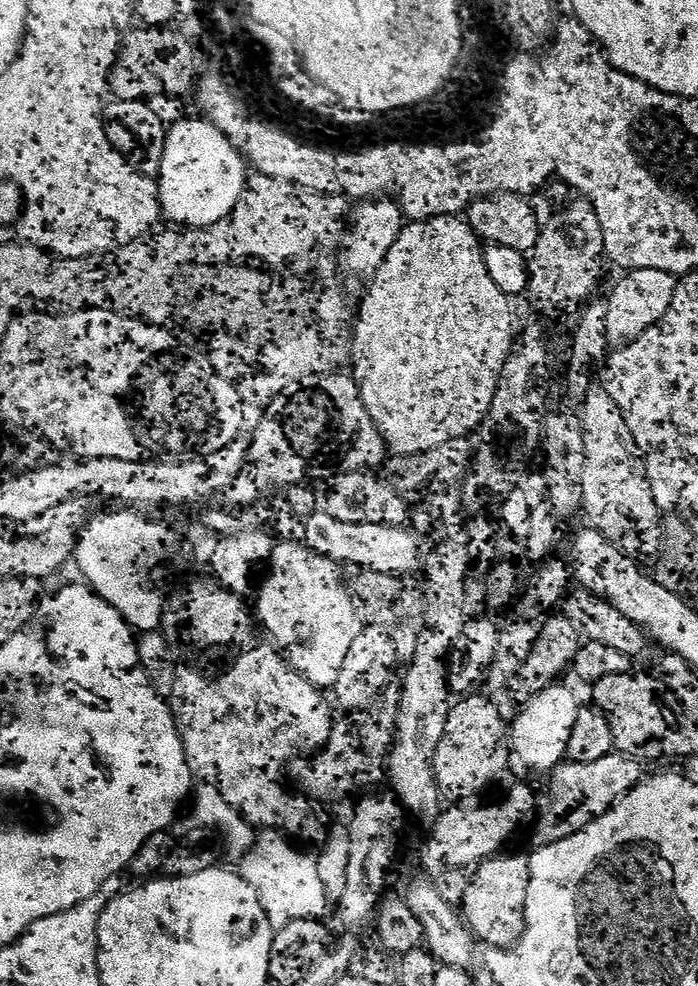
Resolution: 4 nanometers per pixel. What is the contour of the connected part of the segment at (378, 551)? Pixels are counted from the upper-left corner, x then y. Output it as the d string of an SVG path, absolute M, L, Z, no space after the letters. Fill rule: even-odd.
M318 511L303 521L304 547L334 560L341 566L353 564L353 569L374 570L378 574L400 576L404 572L416 572L420 566L420 541L411 531L403 527L388 525L355 524L354 522L338 522L327 514Z

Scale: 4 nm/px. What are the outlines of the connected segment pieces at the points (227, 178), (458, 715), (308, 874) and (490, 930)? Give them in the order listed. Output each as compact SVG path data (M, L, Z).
M185 118L168 128L166 150L162 154L160 185L160 210L173 225L190 228L208 228L214 222L224 220L232 213L244 189L246 161L240 151L219 132L209 120Z
M468 694L452 704L446 718L446 734L438 742L438 750L432 759L436 771L436 784L441 790L453 788L464 796L484 792L508 768L510 760L510 724L500 713L500 708L484 696Z
M264 830L255 837L255 844L238 864L240 875L258 894L258 902L262 902L262 910L266 910L266 918L272 923L273 929L299 920L324 920L330 911L326 893L322 891L322 882L318 878L316 856L307 856L299 850L304 851L289 837Z
M497 854L471 873L462 905L462 919L481 945L503 950L522 938L526 926L526 890L530 890L528 856Z

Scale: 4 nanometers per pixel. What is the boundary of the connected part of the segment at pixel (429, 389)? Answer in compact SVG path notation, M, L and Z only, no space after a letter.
M440 215L440 216L439 216L439 217L438 217L438 218L432 218L432 219L426 219L426 220L419 220L419 221L411 221L411 222L410 222L410 223L407 223L407 224L406 224L406 225L405 225L405 228L404 228L404 229L403 229L403 231L401 231L401 232L400 232L400 234L399 234L399 236L398 236L398 241L397 241L397 242L394 242L394 246L392 246L392 247L391 247L391 248L390 248L390 253L388 253L388 254L386 254L386 258L385 258L385 260L384 260L384 261L383 261L383 262L382 262L382 264L381 264L381 266L380 266L380 268L378 268L378 269L376 269L376 270L375 270L375 272L374 272L374 275L373 275L373 276L372 276L372 277L371 277L371 280L370 280L370 283L372 283L372 285L370 285L370 286L369 286L369 288L368 288L368 293L366 293L366 294L365 294L365 296L364 296L364 301L362 301L362 302L361 302L361 304L360 304L360 308L359 308L359 304L358 304L358 311L357 311L357 312L356 312L356 313L355 313L355 316L354 316L354 331L353 331L353 332L352 332L352 333L351 333L351 338L352 338L352 355L351 355L351 357L350 357L350 375L351 375L351 377L352 377L352 379L353 379L353 380L355 380L355 382L356 382L356 385L357 385L357 386L358 386L358 390L359 390L359 391L360 391L360 397L361 397L361 398L362 398L362 402L363 402L363 403L364 403L364 405L365 405L365 406L366 406L366 410L367 410L367 411L368 411L368 413L369 413L369 414L370 414L370 418L372 418L372 419L373 419L373 420L374 420L374 426L378 426L378 430L379 430L379 431L380 431L380 434L381 434L381 436L382 436L382 438L383 438L383 439L384 439L384 447L385 447L385 449L387 449L387 451L388 451L388 452L389 452L389 453L391 453L391 455L392 455L392 456L409 456L409 455L410 455L410 454L422 454L422 453L423 453L423 452L425 452L425 451L426 451L426 450L434 450L434 446L442 446L442 442L454 442L454 438L462 438L462 437L463 437L463 436L466 436L466 437L471 437L471 436L472 436L472 435L473 435L473 433L475 433L475 431L476 431L476 429L477 429L477 428L479 428L479 427L480 427L480 424L481 424L481 423L482 423L482 421L483 421L483 420L484 420L484 419L485 419L485 418L486 418L486 410L490 410L490 402L494 402L494 390L498 390L498 378L499 378L499 377L500 377L500 375L501 375L501 374L502 374L502 366L506 366L506 358L507 358L507 357L508 357L508 355L509 355L509 354L510 354L510 350L511 350L511 349L512 349L512 341L513 341L513 339L514 339L514 327L513 327L513 328L512 328L512 304L513 304L513 301L512 301L512 300L511 300L511 299L510 299L510 297L508 297L508 296L507 296L507 295L506 295L506 294L502 294L502 290L498 290L498 286L497 286L497 284L496 284L496 283L494 283L494 278L490 278L490 270L486 270L486 258L485 258L485 257L484 257L484 251L483 251L483 249L484 249L484 246L483 246L483 243L482 243L482 242L481 242L481 241L480 241L480 240L479 240L479 239L478 239L478 238L477 238L477 236L476 236L476 235L475 235L475 234L474 234L474 232L473 232L473 230L472 230L472 227L470 227L470 226L469 226L469 224L468 224L468 222L467 222L467 221L466 221L466 220L465 220L465 219L464 219L464 218L463 218L463 217L460 217L460 216L452 216L452 215Z

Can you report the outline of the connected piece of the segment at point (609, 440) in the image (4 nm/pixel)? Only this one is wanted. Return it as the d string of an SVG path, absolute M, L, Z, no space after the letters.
M594 386L584 397L580 409L585 439L586 473L582 478L583 515L586 514L589 527L601 533L610 543L627 556L638 558L639 555L655 557L663 543L662 513L654 502L653 492L648 482L644 456L641 448L630 433L625 418L610 394L602 386Z

